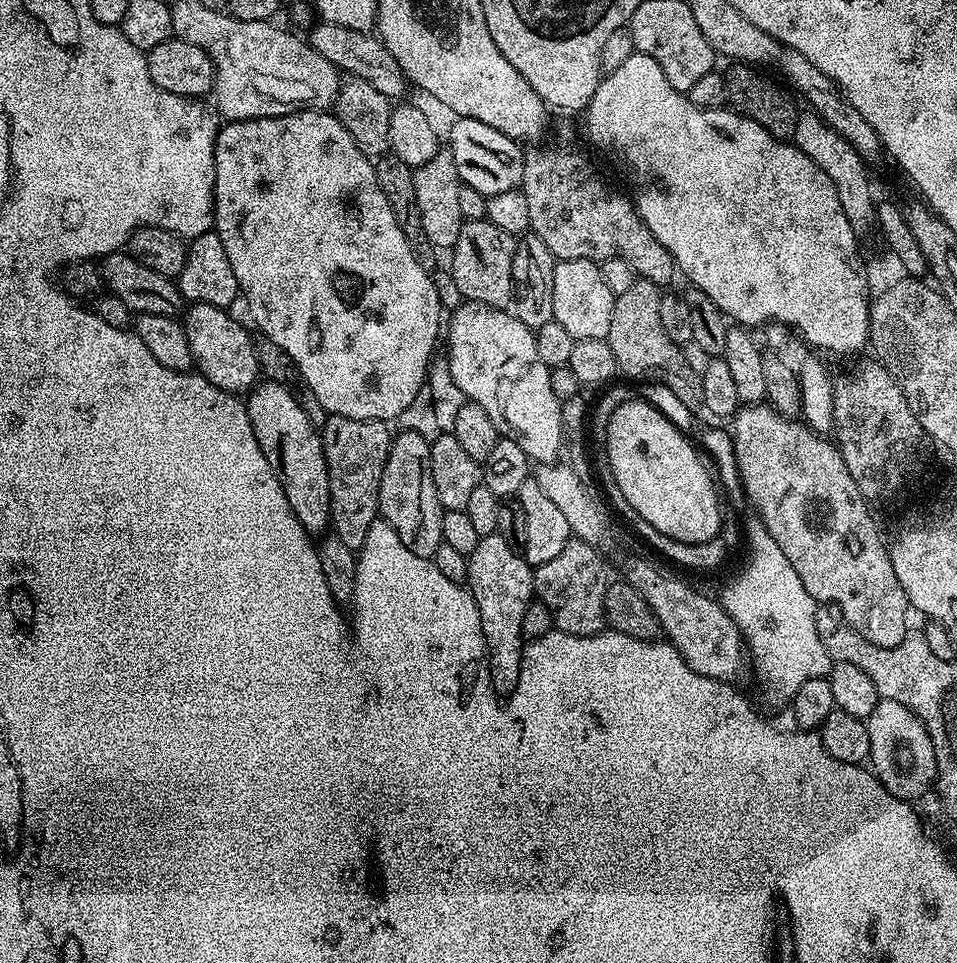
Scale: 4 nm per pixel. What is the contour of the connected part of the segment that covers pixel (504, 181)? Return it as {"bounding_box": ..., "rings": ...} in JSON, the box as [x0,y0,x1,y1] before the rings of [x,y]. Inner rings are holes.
{"bounding_box":[450,117,524,197],"rings":[[[459,117],[450,135],[450,151],[454,154],[454,166],[458,166],[461,181],[467,187],[478,190],[484,197],[506,194],[506,190],[520,188],[524,183],[524,153],[517,141],[502,130],[486,126],[486,122],[474,118]]]}

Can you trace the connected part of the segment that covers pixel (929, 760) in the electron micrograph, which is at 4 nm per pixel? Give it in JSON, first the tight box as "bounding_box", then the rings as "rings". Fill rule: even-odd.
{"bounding_box":[866,700,936,802],"rings":[[[879,700],[874,706],[874,710],[868,715],[866,721],[870,730],[870,761],[871,771],[880,779],[880,784],[886,786],[886,790],[890,790],[890,794],[894,794],[900,800],[916,802],[919,796],[924,796],[935,785],[936,782],[936,763],[934,762],[934,742],[930,742],[930,734],[926,730],[926,726],[922,726],[922,722],[916,715],[912,713],[906,706],[902,706],[902,702],[894,702],[893,700]]]}

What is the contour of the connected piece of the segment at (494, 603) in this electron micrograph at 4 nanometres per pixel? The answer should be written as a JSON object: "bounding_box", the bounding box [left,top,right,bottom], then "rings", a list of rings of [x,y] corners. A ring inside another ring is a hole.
{"bounding_box":[467,535,534,698],"rings":[[[498,535],[481,536],[468,558],[467,589],[472,593],[480,615],[480,631],[484,639],[484,654],[488,657],[490,686],[497,697],[507,698],[518,686],[522,674],[521,658],[524,656],[525,638],[522,618],[526,606],[534,598],[532,586],[533,565],[517,549],[511,548]]]}

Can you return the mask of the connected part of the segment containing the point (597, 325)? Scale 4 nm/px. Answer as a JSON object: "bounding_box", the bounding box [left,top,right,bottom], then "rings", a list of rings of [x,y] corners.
{"bounding_box":[552,258,616,340],"rings":[[[586,258],[556,260],[552,279],[552,319],[562,322],[562,326],[578,340],[602,338],[610,334],[610,314],[614,310],[616,297],[602,279],[599,263]]]}

